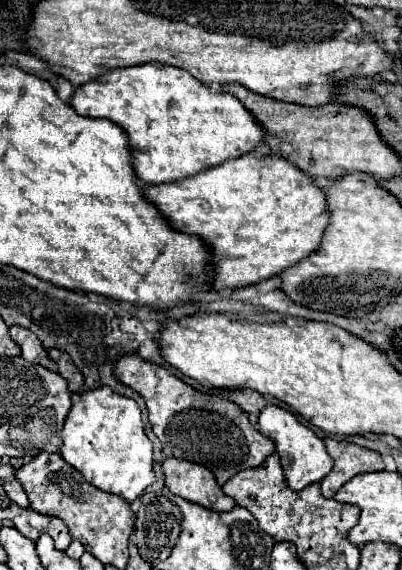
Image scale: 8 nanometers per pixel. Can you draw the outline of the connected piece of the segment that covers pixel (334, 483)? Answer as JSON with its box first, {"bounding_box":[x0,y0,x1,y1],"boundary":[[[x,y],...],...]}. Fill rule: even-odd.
{"bounding_box":[320,437,385,499],"boundary":[[[328,437],[326,439],[326,451],[334,459],[332,471],[320,483],[322,495],[328,497],[328,499],[332,499],[336,495],[336,491],[346,481],[350,481],[352,477],[356,477],[360,473],[385,469],[384,461],[382,461],[380,453],[376,453],[372,449],[358,447],[358,445],[348,443],[348,441],[336,441],[336,439],[330,439]]]}

